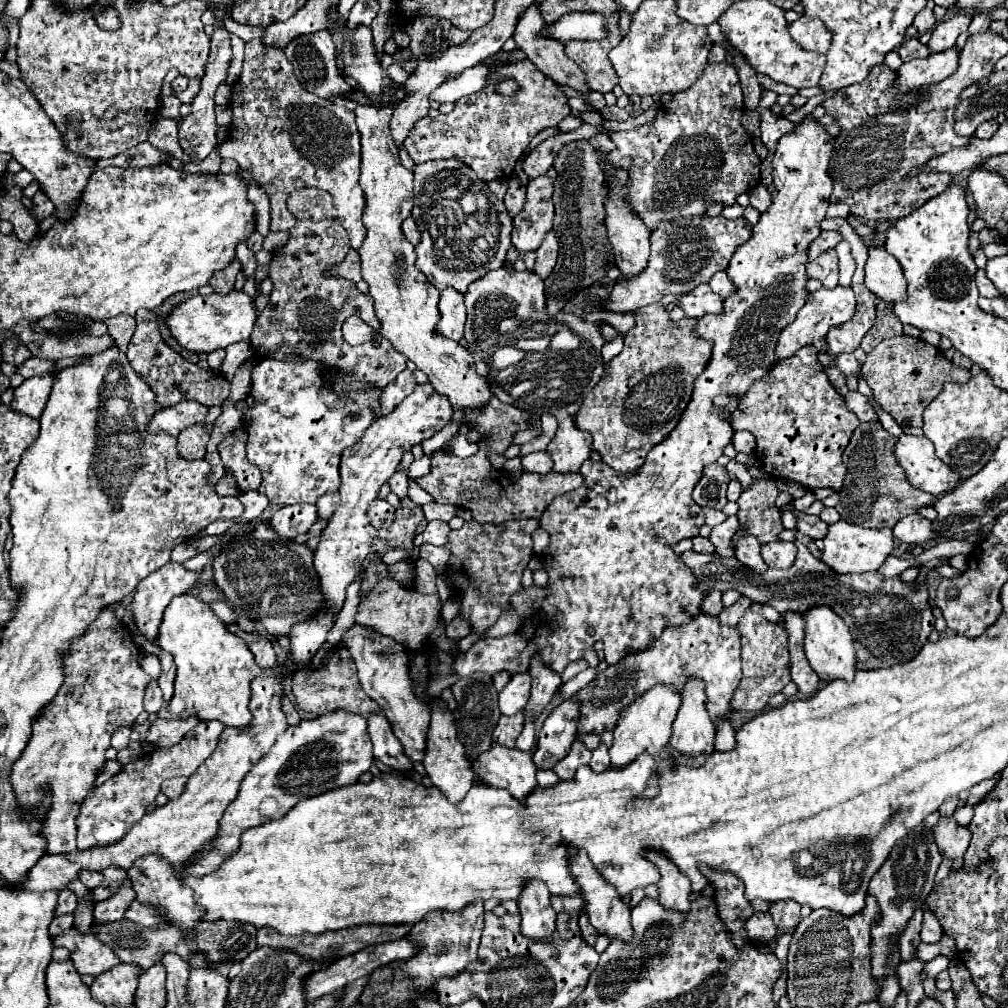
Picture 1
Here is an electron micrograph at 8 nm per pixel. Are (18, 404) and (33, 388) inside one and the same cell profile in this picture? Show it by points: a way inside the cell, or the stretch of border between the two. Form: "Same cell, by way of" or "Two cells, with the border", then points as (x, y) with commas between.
Same cell, by way of (24, 400), (26, 390)

